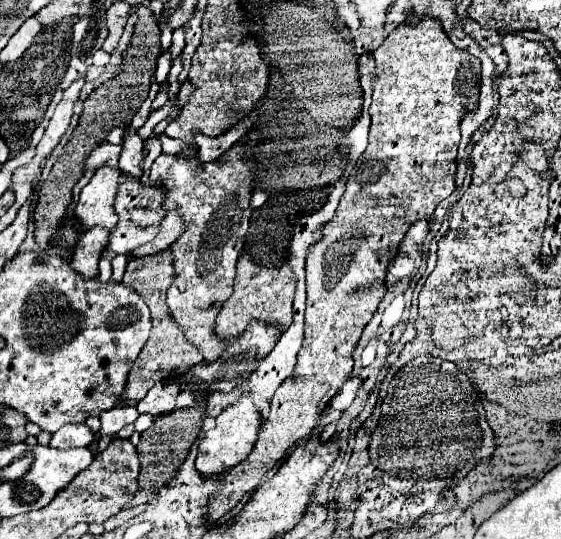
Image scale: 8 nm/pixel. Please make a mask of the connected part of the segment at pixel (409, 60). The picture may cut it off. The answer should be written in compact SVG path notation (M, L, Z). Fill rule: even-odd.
M424 17L424 19L422 19L418 25L414 25L414 27L410 27L410 25L400 25L400 27L396 27L396 29L384 39L384 43L374 51L374 57L376 57L376 77L374 77L374 85L372 85L372 105L370 105L372 123L370 123L368 147L366 147L366 151L358 157L358 161L356 161L356 165L354 165L354 171L352 171L352 175L350 175L348 181L346 181L346 191L344 191L344 195L342 195L342 199L340 199L340 203L338 203L338 209L336 209L334 219L328 221L326 225L322 225L322 229L320 229L320 231L322 231L320 239L308 247L308 255L306 255L306 323L304 323L304 345L302 345L302 349L300 349L300 353L298 353L298 361L296 361L294 375L290 375L290 377L276 389L276 393L274 393L274 397L272 397L272 405L270 405L268 419L262 419L262 425L260 425L260 431L258 431L258 441L254 443L250 455L248 455L244 461L240 461L236 467L228 469L228 471L224 471L224 473L220 473L220 475L216 477L216 487L218 487L218 491L208 497L208 505L206 505L206 509L204 509L204 517L206 517L208 523L216 523L216 521L218 521L222 515L226 515L248 491L256 489L256 487L260 485L262 477L264 477L276 463L280 463L280 461L286 457L288 449L290 449L296 441L300 441L300 439L304 439L306 435L310 435L310 433L314 431L314 427L318 427L320 417L322 417L322 411L324 411L326 405L332 401L332 397L342 389L342 385L350 379L350 373L352 373L352 367L354 367L352 353L354 353L354 349L356 349L356 343L358 343L358 339L360 339L364 327L366 327L368 321L374 317L376 307L378 307L380 299L382 299L384 293L386 293L386 281L384 281L384 277L386 277L386 267L388 267L388 263L394 259L398 243L402 241L402 237L406 235L406 231L410 229L410 225L414 225L414 223L420 221L420 219L428 219L428 217L434 213L436 205L438 205L440 201L444 201L444 199L454 191L456 149L458 149L458 141L460 141L460 129L458 129L458 125L460 125L462 115L464 115L468 109L474 109L474 107L476 107L478 93L480 93L480 59L472 57L468 51L458 49L458 47L448 39L448 35L444 35L444 31L442 31L442 27L440 27L440 21L438 21L438 19L428 19L428 17Z

